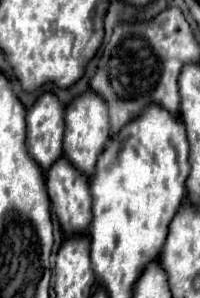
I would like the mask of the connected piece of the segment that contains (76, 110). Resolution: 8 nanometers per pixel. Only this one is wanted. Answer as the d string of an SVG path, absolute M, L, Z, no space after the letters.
M86 91L84 95L76 97L66 107L66 129L64 129L64 157L84 175L92 177L92 171L96 167L96 159L100 151L104 151L108 139L110 139L110 119L108 119L108 107L100 95Z

